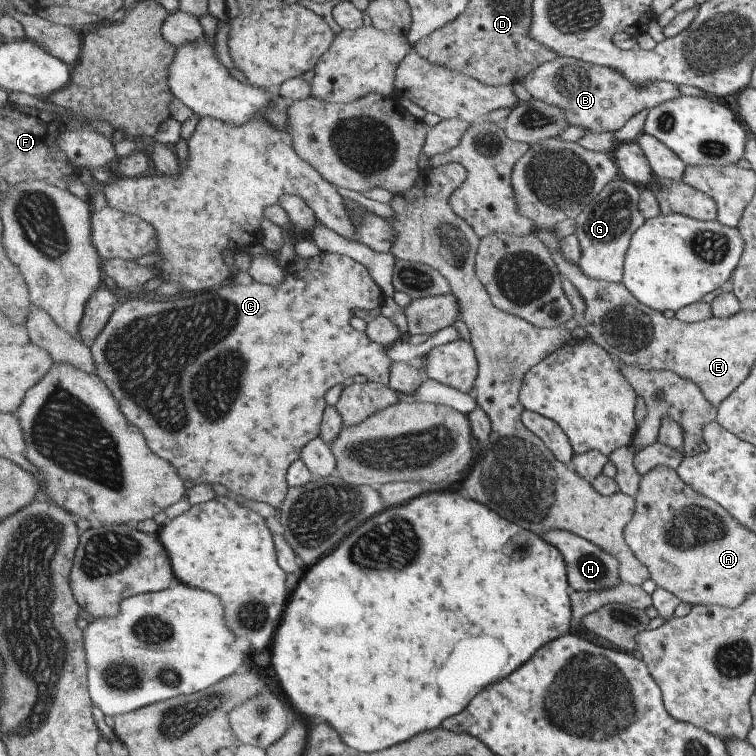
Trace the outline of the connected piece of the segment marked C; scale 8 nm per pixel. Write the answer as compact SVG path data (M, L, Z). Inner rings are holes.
M323 251L311 258L297 255L284 268L286 279L278 285L263 284L253 280L248 285L229 284L229 286L223 286L213 292L187 296L187 298L179 298L179 300L169 300L169 302L151 302L151 300L132 296L115 309L100 336L89 344L95 362L98 364L98 374L107 381L113 394L122 399L121 410L129 418L129 422L133 422L141 430L145 430L145 436L149 438L149 446L153 446L155 454L172 462L177 472L185 480L190 478L197 485L219 483L227 488L229 494L239 494L247 499L265 502L276 509L280 509L284 504L291 487L288 483L289 468L301 458L303 448L320 436L324 412L327 408L327 392L339 383L348 383L357 374L365 376L369 381L390 386L393 362L389 358L387 347L370 339L366 332L358 332L351 326L351 318L355 316L357 308L367 311L375 310L375 308L380 308L385 297L380 283L372 277L364 264L349 255ZM219 318L221 318L221 348L215 344L215 332L217 332ZM219 352L221 352L221 370L205 370L205 364L211 358L215 358Z

